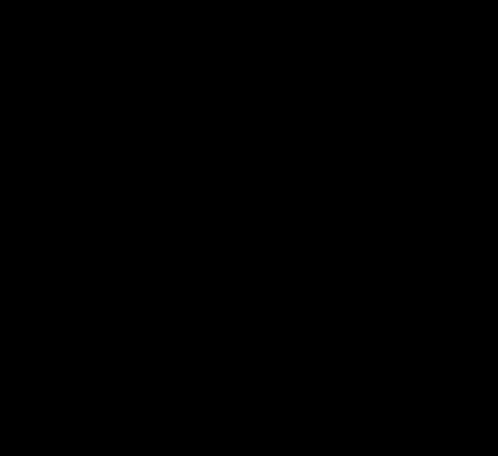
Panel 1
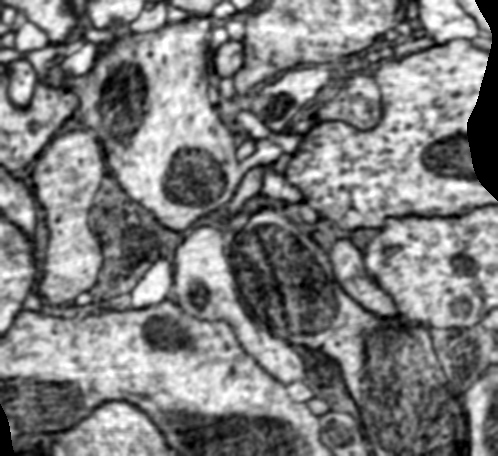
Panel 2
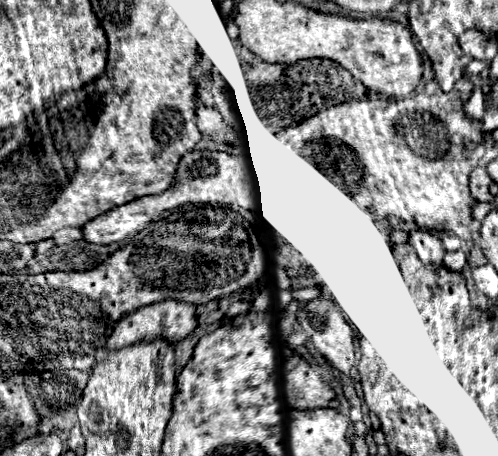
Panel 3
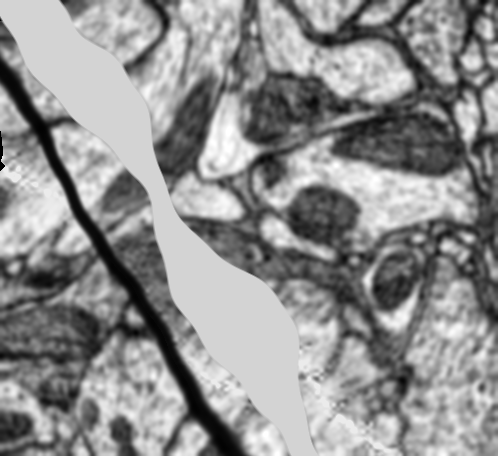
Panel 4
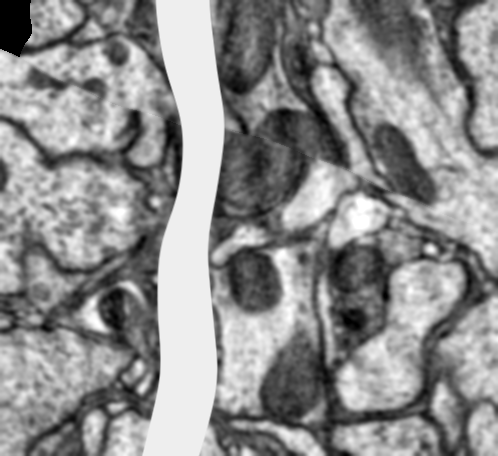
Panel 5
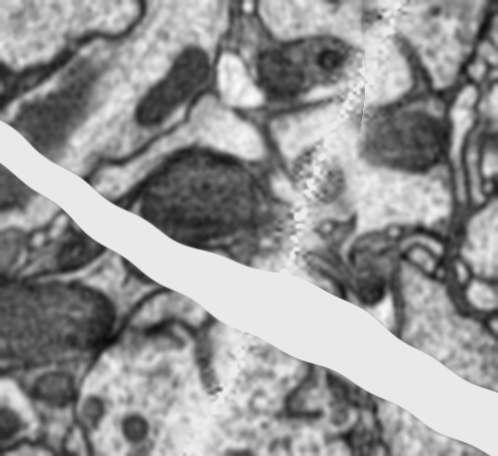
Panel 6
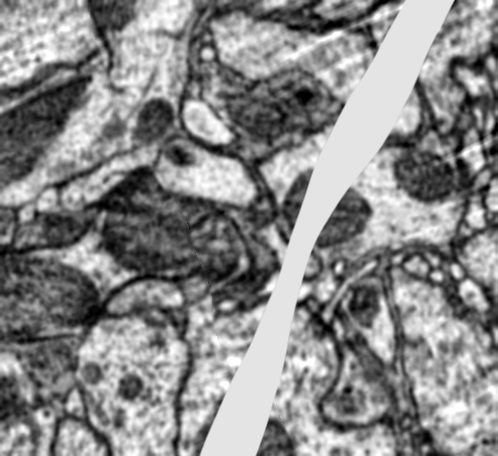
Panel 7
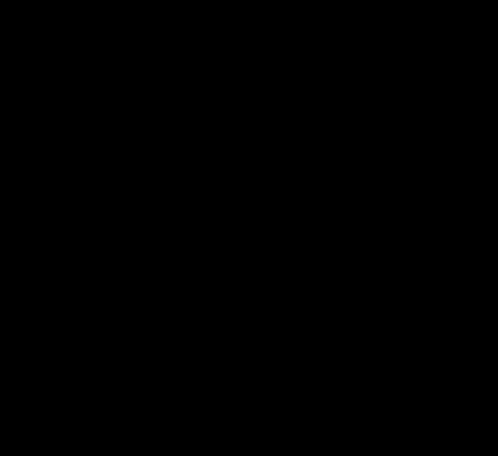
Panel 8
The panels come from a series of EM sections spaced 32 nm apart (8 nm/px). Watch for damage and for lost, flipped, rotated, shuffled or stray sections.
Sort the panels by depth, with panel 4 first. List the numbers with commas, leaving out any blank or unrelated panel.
4, 5, 6, 7, 2, 3

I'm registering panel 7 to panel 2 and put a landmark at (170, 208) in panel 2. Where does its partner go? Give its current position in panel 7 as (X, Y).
(296, 168)

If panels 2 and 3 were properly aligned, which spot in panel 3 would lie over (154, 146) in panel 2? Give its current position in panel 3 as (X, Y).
(374, 146)

